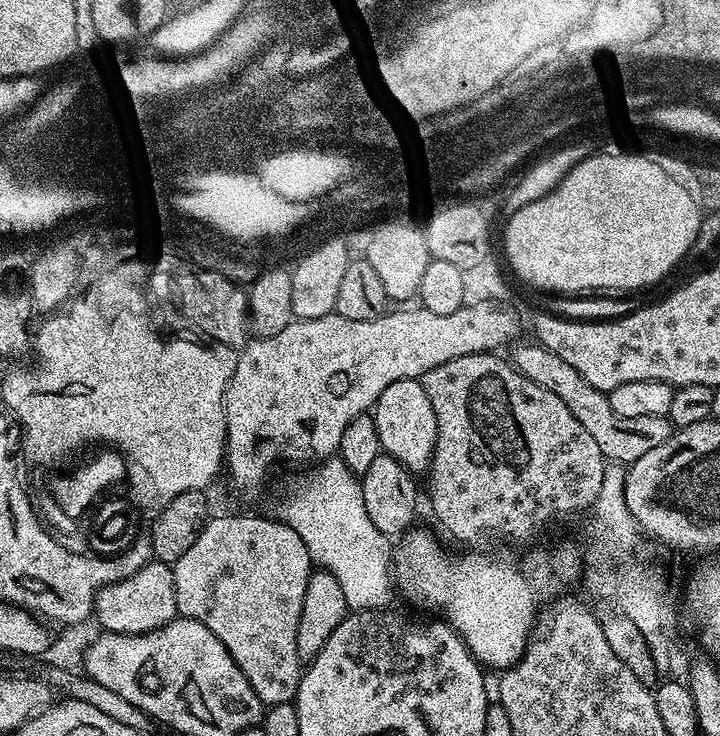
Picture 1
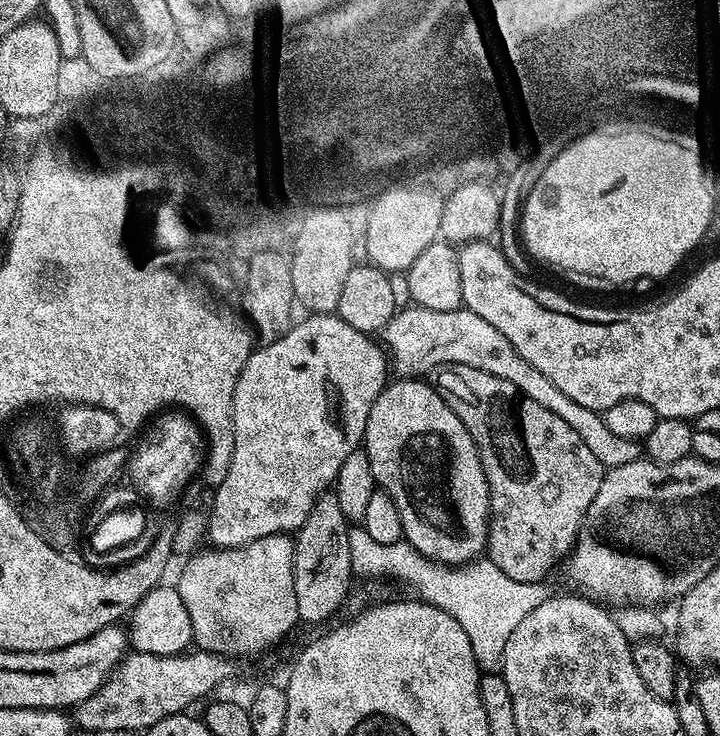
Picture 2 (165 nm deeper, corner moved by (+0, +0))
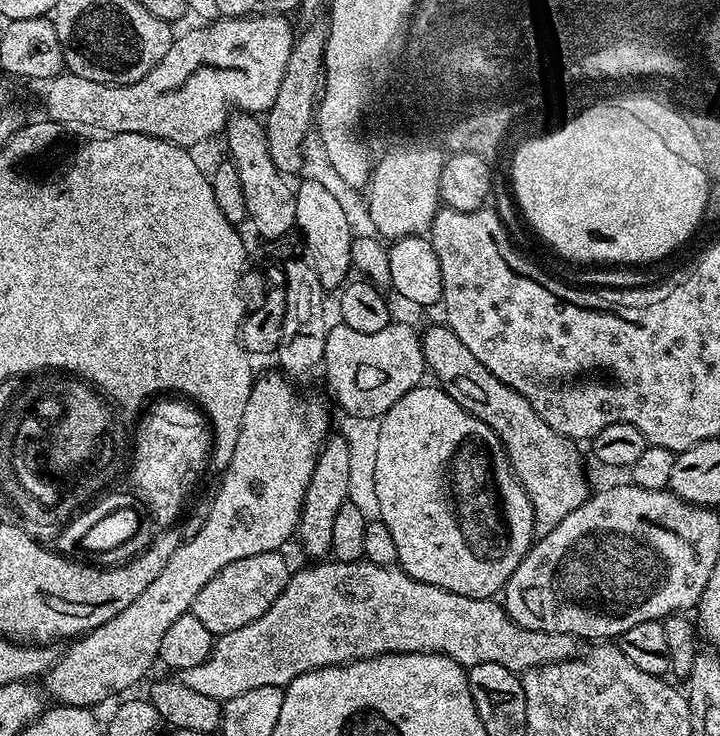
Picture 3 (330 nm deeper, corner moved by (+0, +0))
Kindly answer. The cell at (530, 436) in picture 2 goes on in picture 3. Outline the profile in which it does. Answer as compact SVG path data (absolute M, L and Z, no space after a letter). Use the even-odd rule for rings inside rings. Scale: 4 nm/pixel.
M443 323L433 328L423 329L421 344L424 350L424 363L437 376L439 383L449 396L455 396L464 409L476 416L502 442L508 460L512 464L518 482L526 490L532 503L536 519L536 536L550 534L566 514L574 514L578 506L582 506L590 495L588 480L584 477L584 464L576 453L577 445L573 441L559 436L548 423L541 418L506 382L494 378L470 350L466 350L462 338L454 334Z

